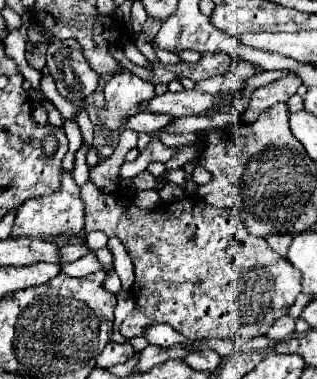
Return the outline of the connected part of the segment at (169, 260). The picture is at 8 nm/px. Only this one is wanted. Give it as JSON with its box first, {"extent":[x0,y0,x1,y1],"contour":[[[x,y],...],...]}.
{"extent":[52,180,300,340],"contour":[[[88,180],[80,188],[82,202],[86,206],[86,228],[84,236],[70,236],[60,238],[52,236],[52,242],[62,246],[70,244],[84,244],[86,236],[94,230],[102,230],[106,236],[116,236],[126,246],[134,262],[136,282],[132,286],[132,296],[136,306],[142,312],[132,312],[120,326],[120,332],[126,338],[142,336],[144,328],[156,322],[170,324],[176,332],[186,336],[188,340],[210,340],[210,338],[228,338],[228,336],[242,336],[244,340],[256,338],[266,332],[272,322],[288,312],[294,304],[296,296],[300,294],[300,272],[278,252],[274,252],[264,238],[252,236],[246,232],[242,218],[234,210],[220,210],[214,208],[202,198],[186,196],[182,200],[158,206],[154,210],[144,210],[136,206],[134,198],[114,190],[106,192],[100,190],[92,180]]]}

